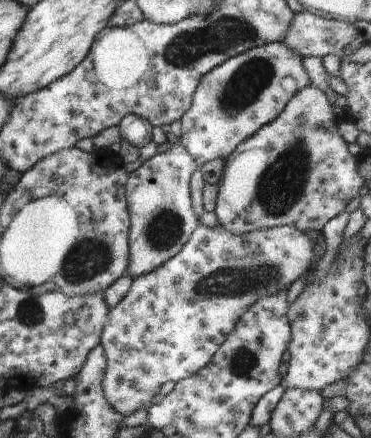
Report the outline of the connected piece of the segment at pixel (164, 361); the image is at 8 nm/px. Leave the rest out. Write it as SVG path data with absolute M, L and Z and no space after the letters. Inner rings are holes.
M198 224L197 228L192 232L189 240L185 246L168 261L165 261L161 266L158 266L154 271L144 274L143 276L132 279L129 292L122 298L107 315L106 321L103 325L100 343L102 344L106 356L106 369L102 380L103 394L106 396L107 402L119 413L124 416L133 414L139 408L149 408L151 398L158 393L162 384L168 380L171 382L179 382L184 378L193 376L209 364L219 346L223 344L225 337L236 328L236 323L246 314L246 312L262 298L275 295L278 291L289 289L291 284L298 278L309 277L308 271L310 262L316 258L313 250L317 244L318 235L313 242L309 238L307 232L300 231L294 226L283 225L280 227L273 227L263 229L260 231L251 231L247 234L233 234L221 225L209 228L208 226Z

